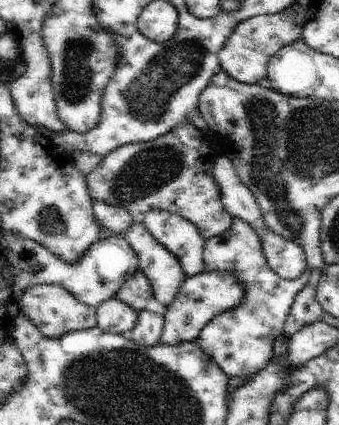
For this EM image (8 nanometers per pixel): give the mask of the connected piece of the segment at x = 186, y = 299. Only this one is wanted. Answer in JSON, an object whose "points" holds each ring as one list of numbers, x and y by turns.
{"points":[[210,270,196,276,187,277,180,286,174,302,167,308,164,330,159,343,176,346,182,342,192,342,198,338,200,331,214,318,226,310,234,310,246,298,246,286,238,280,238,274]]}

